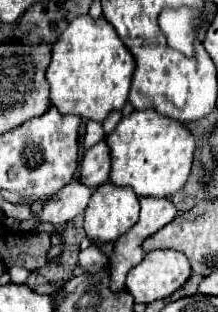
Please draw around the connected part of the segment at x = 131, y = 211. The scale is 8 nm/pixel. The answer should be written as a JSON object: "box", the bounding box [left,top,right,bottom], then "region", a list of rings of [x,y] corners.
{"box":[84,182,138,244],"region":[[[106,182],[96,188],[84,218],[86,236],[94,244],[114,244],[138,222],[138,196],[132,188]]]}

